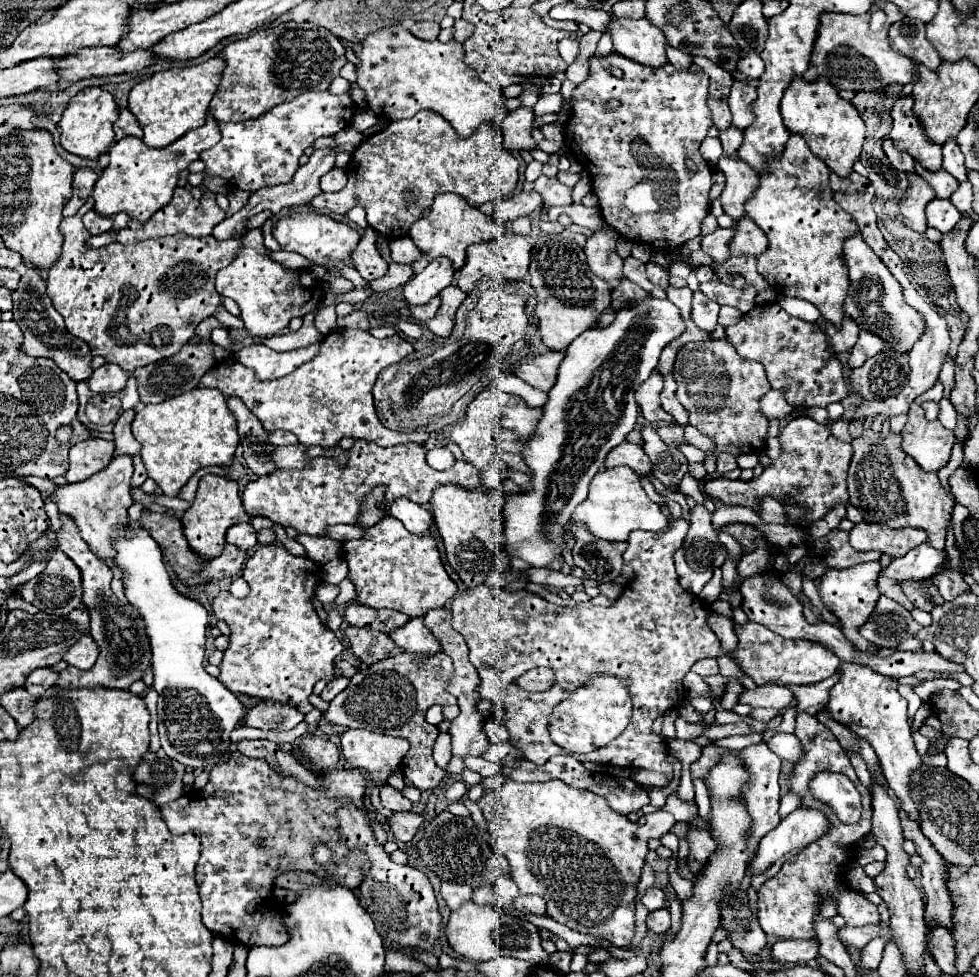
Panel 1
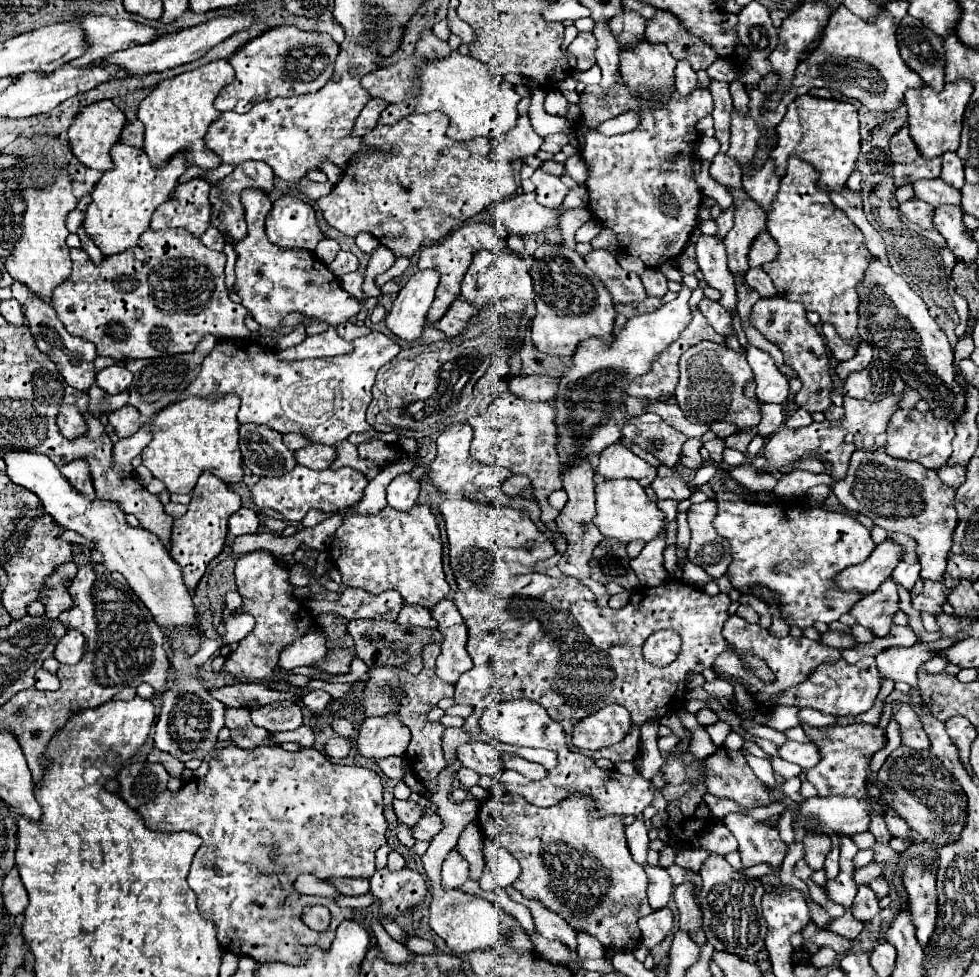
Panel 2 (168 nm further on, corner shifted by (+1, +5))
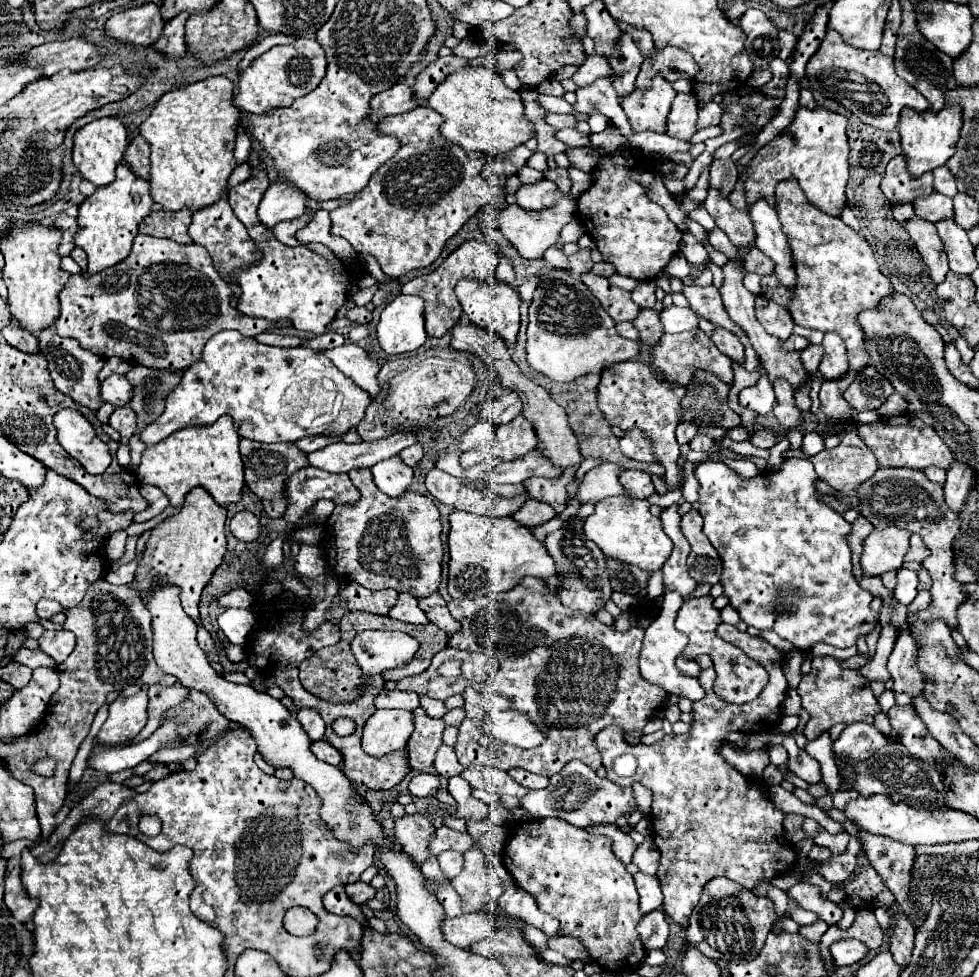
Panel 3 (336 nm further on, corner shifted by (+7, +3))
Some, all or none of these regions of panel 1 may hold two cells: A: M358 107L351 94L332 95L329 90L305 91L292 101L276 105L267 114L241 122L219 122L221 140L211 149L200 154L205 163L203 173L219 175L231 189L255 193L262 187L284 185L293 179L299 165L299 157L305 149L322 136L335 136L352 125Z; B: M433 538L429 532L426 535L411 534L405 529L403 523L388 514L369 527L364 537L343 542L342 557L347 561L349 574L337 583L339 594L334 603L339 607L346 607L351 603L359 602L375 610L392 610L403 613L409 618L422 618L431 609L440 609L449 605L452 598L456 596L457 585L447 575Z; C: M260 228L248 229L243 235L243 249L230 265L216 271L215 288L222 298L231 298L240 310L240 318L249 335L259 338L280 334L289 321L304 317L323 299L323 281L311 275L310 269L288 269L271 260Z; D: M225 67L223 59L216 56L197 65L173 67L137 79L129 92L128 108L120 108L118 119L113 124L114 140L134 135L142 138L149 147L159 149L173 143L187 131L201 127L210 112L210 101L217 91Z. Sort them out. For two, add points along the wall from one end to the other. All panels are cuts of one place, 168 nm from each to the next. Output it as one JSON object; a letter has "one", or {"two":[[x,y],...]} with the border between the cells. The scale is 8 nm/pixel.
{"A":"one","B":{"two":[[346,577],[353,583],[358,601]]},"C":"one","D":{"two":[[128,107],[141,129],[142,137]]}}

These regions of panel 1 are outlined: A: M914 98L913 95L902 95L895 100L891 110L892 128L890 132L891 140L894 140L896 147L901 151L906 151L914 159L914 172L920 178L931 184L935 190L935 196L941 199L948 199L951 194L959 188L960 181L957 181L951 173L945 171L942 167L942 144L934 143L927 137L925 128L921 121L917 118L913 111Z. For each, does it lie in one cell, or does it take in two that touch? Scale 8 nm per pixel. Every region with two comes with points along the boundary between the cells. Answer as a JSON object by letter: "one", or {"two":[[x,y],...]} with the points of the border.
{"A":{"two":[[914,162],[920,162],[928,170],[936,170],[941,167]]}}

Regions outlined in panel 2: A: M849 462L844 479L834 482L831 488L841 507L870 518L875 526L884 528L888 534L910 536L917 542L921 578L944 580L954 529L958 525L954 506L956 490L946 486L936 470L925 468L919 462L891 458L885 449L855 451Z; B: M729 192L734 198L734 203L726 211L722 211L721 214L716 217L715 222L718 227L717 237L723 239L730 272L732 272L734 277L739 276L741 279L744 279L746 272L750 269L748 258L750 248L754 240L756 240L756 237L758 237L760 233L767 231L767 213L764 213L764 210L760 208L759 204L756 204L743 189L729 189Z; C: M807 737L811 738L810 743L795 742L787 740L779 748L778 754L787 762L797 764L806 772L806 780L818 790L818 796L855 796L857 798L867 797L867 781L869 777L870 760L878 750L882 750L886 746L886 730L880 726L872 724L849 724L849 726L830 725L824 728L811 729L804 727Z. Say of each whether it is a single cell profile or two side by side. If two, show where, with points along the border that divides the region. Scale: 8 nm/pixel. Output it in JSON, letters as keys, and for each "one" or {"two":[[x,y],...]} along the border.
{"A":"one","B":{"two":[[734,204],[733,224],[723,236],[723,239]]},"C":{"two":[[812,741],[818,750],[820,758],[815,765],[805,771]]}}

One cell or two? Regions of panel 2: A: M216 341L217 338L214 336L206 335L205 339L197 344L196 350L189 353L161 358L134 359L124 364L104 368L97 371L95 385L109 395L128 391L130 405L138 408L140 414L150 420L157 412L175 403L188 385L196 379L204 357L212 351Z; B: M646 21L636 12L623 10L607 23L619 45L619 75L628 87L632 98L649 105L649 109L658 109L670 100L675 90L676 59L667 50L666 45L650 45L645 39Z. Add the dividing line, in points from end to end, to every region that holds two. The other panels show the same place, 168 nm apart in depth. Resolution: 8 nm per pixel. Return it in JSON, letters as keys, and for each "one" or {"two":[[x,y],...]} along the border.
{"A":{"two":[[124,364],[132,375],[127,390]]},"B":{"two":[[644,39],[640,38],[633,46],[620,50]]}}

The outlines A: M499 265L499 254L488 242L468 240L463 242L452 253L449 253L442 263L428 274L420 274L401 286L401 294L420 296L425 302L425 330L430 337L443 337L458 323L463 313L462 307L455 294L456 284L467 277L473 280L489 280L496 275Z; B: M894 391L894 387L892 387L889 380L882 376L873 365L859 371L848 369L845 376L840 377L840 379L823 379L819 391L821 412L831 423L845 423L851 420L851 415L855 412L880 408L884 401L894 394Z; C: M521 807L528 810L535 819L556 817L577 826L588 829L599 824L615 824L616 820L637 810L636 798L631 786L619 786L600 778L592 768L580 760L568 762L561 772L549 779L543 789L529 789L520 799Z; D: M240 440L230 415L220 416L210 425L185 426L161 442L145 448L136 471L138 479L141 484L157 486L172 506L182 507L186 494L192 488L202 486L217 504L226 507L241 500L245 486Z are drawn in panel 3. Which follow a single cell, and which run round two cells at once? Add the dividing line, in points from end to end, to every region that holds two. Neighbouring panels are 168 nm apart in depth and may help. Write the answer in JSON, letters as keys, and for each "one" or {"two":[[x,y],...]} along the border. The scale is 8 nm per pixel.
{"A":"one","B":{"two":[[858,371],[842,392],[842,397],[854,412]]},"C":"one","D":"one"}

